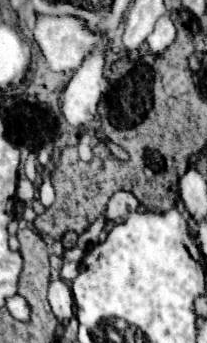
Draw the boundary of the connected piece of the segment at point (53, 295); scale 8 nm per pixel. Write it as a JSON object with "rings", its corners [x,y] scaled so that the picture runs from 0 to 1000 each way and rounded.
{"rings":[[[246,819],[237,831],[237,889],[256,918],[275,924],[285,948],[324,953],[333,930],[353,924],[353,866],[314,819]]]}

